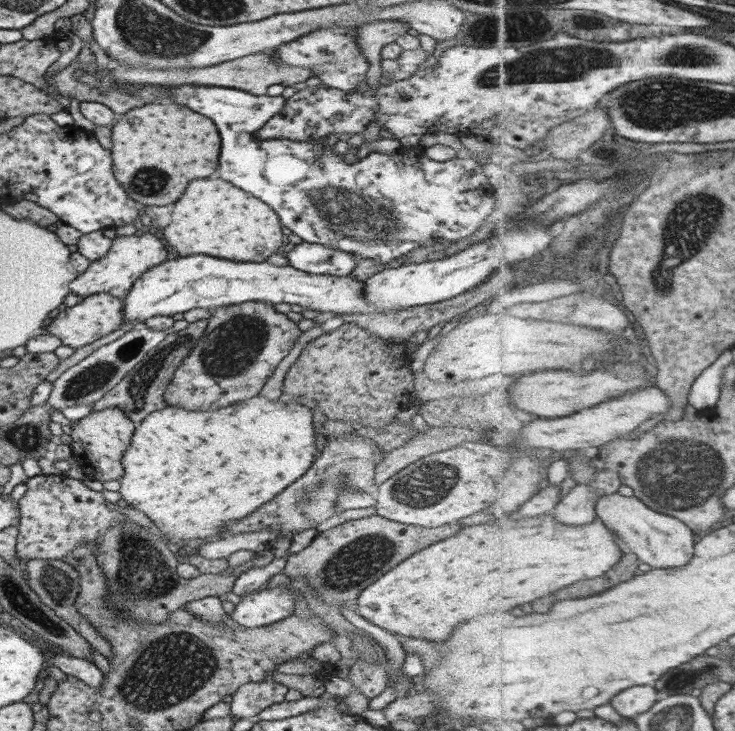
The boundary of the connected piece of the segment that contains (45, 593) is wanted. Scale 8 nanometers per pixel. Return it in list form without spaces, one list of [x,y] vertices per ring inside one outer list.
[[[47,558],[46,560],[24,560],[23,569],[27,574],[30,589],[38,594],[43,604],[50,607],[66,624],[75,628],[76,632],[86,638],[86,641],[94,647],[94,650],[99,651],[100,654],[107,659],[114,658],[114,651],[112,651],[110,644],[102,638],[102,636],[94,630],[94,627],[76,610],[76,597],[80,594],[81,589],[80,577],[78,577],[80,573],[78,573],[75,568],[72,568],[60,559]]]

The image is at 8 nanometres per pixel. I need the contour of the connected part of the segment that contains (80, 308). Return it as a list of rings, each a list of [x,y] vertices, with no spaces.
[[[93,294],[89,297],[83,297],[81,302],[72,307],[66,307],[65,310],[58,311],[53,316],[53,321],[44,328],[44,332],[57,336],[62,344],[71,346],[76,350],[122,326],[124,320],[123,301],[122,298],[111,294]]]

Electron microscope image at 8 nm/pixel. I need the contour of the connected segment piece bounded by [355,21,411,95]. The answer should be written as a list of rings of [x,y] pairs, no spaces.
[[[378,21],[360,25],[355,28],[355,37],[359,47],[366,55],[371,64],[370,73],[366,76],[367,84],[373,91],[377,90],[381,79],[381,50],[382,47],[394,43],[395,40],[404,36],[411,26],[402,21]]]

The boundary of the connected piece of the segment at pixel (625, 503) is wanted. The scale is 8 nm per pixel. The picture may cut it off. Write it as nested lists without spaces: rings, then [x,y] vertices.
[[[614,493],[599,500],[597,513],[621,537],[641,560],[654,569],[669,569],[688,564],[696,554],[696,534],[686,521],[656,511],[635,495],[631,497]]]

